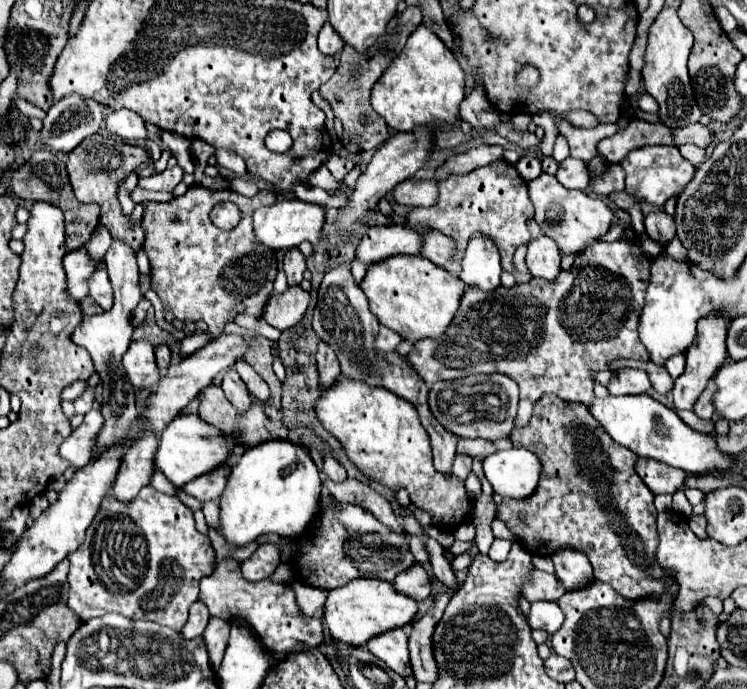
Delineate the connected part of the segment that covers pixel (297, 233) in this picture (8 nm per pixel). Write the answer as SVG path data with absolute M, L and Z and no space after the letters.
M276 201L270 207L260 207L254 211L252 215L254 219L254 233L258 237L260 243L264 243L266 247L270 247L272 251L278 249L290 249L290 247L298 247L302 241L310 241L316 243L320 237L320 229L324 223L324 211L320 205L314 203L304 203L304 201Z

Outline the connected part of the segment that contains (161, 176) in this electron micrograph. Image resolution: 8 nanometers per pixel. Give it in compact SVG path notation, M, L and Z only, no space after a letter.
M180 167L174 169L166 169L154 177L146 177L138 181L140 189L148 189L148 191L174 191L174 187L182 181L184 171Z

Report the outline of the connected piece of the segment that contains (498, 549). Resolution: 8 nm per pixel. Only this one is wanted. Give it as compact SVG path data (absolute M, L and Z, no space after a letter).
M494 539L488 557L494 559L494 561L504 561L508 557L508 553L510 553L510 547L512 547L512 541L508 541L508 539Z

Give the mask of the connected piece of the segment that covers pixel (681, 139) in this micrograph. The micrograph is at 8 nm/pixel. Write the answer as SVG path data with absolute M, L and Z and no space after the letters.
M700 123L672 129L672 135L674 135L674 145L676 147L680 147L684 143L694 143L698 147L706 147L712 141L712 133L708 131L708 127L704 127Z

